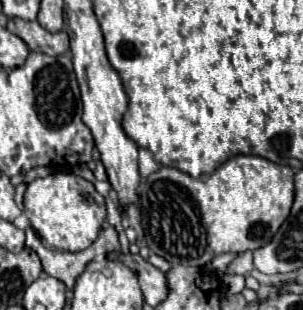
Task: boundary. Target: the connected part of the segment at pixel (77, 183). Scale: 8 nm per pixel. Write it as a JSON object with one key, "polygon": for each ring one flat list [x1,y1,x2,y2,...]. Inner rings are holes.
{"polygon":[[54,173,28,183,24,193,24,213,36,235,50,247,60,251,82,251,90,247,100,233,106,219,106,203,90,181,74,173]]}

